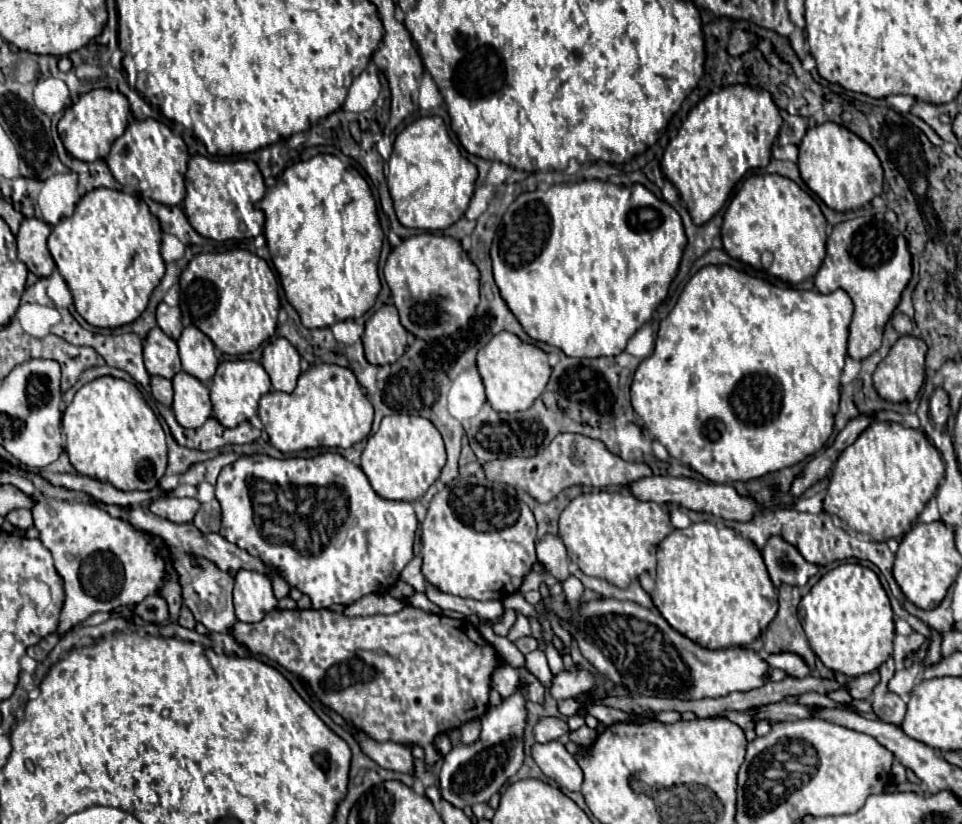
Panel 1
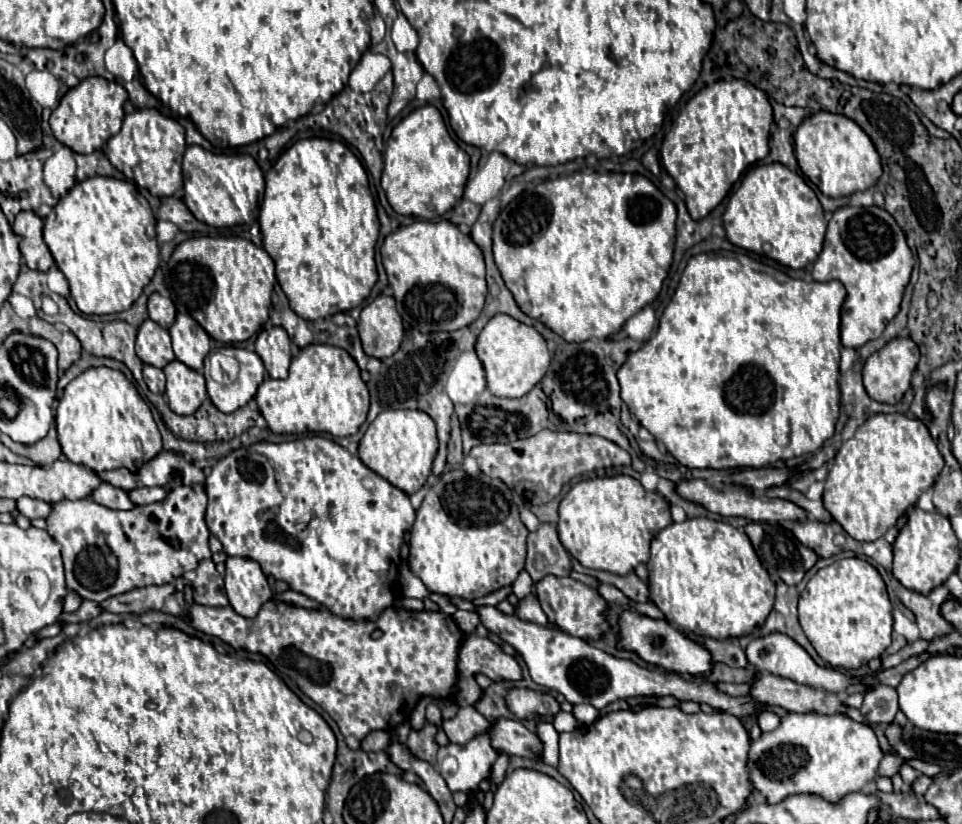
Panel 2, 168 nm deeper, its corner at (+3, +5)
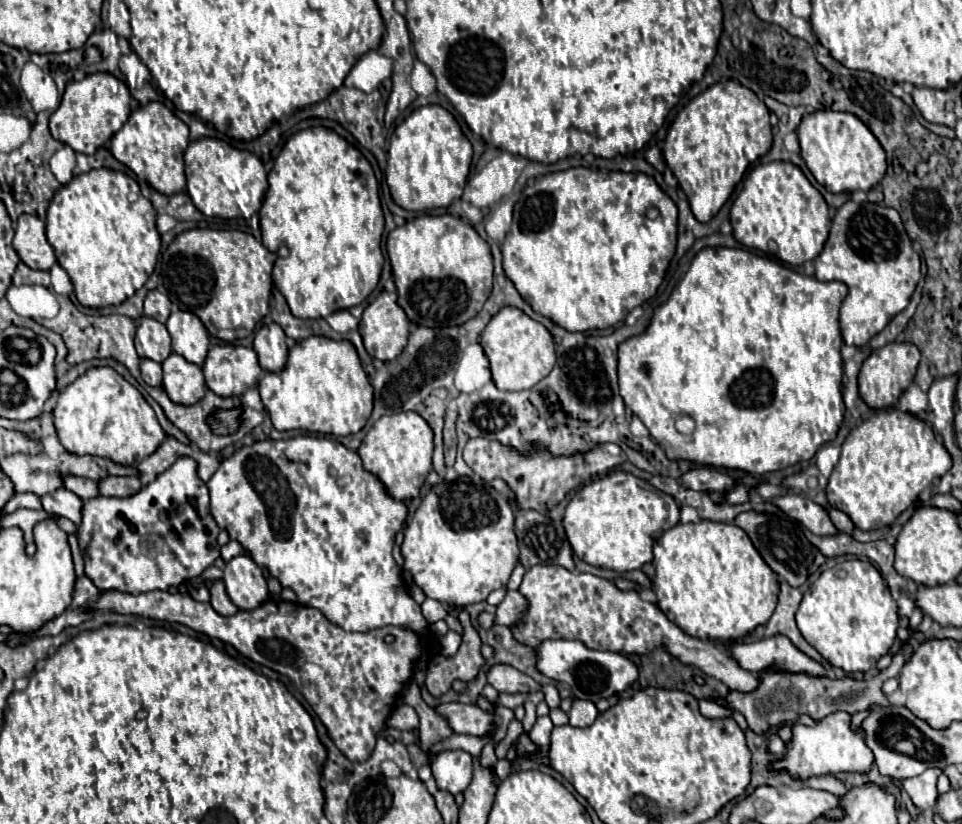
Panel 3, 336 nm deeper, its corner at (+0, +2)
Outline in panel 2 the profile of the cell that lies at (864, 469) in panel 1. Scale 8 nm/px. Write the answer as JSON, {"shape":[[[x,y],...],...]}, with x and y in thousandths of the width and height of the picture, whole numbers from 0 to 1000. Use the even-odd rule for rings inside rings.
{"shape":[[[911,501],[902,506],[890,521],[888,530],[877,535],[871,545],[857,591],[857,615],[890,657],[911,657],[931,637],[931,630],[954,608],[956,598],[969,591],[979,567],[981,557],[967,530],[965,518],[956,508],[946,508],[940,501]]]}

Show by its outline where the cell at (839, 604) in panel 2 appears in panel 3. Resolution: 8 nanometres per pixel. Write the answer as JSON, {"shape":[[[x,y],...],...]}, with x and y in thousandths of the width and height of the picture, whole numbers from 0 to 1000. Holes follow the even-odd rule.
{"shape":[[[880,680],[872,684],[880,689],[880,701],[870,701],[868,692],[858,692],[853,699],[841,711],[841,716],[835,721],[833,735],[828,740],[828,762],[833,765],[835,774],[868,811],[874,811],[878,816],[899,816],[903,811],[910,811],[910,803],[924,791],[924,786],[930,779],[930,767],[935,760],[932,735],[926,726],[926,718],[914,697],[914,692],[901,682],[901,680]]]}

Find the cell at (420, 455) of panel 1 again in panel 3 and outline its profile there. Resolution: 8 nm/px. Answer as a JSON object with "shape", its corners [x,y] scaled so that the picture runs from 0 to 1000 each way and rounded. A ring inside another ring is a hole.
{"shape":[[[415,500],[409,505],[396,505],[381,524],[371,551],[375,553],[379,570],[394,578],[394,583],[400,587],[402,597],[411,607],[433,604],[448,570],[450,522],[433,500]]]}

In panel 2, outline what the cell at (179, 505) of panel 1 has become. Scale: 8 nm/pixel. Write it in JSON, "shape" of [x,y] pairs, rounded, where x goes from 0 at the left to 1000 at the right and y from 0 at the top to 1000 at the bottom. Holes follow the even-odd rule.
{"shape":[[[141,591],[133,596],[133,603],[139,613],[154,613],[160,608],[168,608],[173,603],[173,593],[168,591]]]}

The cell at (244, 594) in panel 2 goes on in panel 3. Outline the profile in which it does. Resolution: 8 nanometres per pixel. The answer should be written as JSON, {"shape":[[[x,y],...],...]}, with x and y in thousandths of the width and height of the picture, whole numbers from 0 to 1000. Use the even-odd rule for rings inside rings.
{"shape":[[[257,672],[244,675],[236,682],[232,706],[238,726],[248,740],[265,740],[280,726],[273,694]]]}

